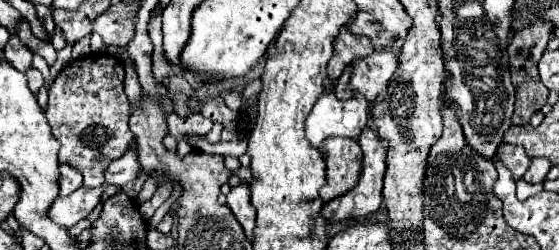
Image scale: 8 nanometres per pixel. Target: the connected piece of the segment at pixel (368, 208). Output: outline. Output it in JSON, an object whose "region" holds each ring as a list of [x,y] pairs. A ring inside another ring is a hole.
{"region":[[[365,127],[361,131],[361,137],[359,137],[359,145],[363,149],[363,169],[361,169],[361,175],[359,175],[359,181],[355,185],[355,189],[351,189],[349,193],[341,195],[341,197],[335,197],[333,201],[325,203],[321,215],[329,221],[341,221],[341,219],[357,219],[357,217],[367,217],[371,213],[375,213],[383,201],[383,195],[381,195],[381,189],[383,189],[383,175],[385,175],[385,141],[381,141],[377,137],[377,133],[371,129],[371,127]]]}

